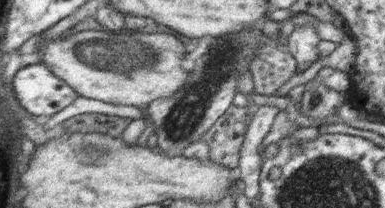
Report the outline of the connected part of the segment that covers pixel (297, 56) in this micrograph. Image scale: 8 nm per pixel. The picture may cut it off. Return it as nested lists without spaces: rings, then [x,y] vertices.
[[[309,24],[297,26],[290,34],[284,51],[293,57],[296,65],[310,65],[318,54],[317,43],[320,41],[315,33],[315,28]]]

